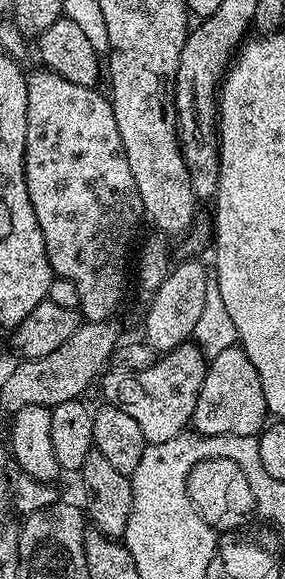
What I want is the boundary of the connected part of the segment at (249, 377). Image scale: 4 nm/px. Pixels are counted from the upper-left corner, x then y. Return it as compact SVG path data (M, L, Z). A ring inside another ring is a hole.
M237 345L230 349L222 349L222 353L211 356L208 372L202 381L202 389L198 392L198 405L194 405L191 430L196 430L195 434L200 437L213 435L259 436L260 432L265 430L269 419L266 396L262 393L262 380L258 377L258 369L254 369L254 365L250 363L250 357L246 357L243 349Z

